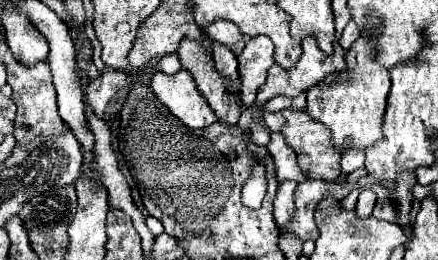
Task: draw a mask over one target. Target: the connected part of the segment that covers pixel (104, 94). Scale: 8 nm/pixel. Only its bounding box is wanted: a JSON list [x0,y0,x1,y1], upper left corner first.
[85,70,127,116]

